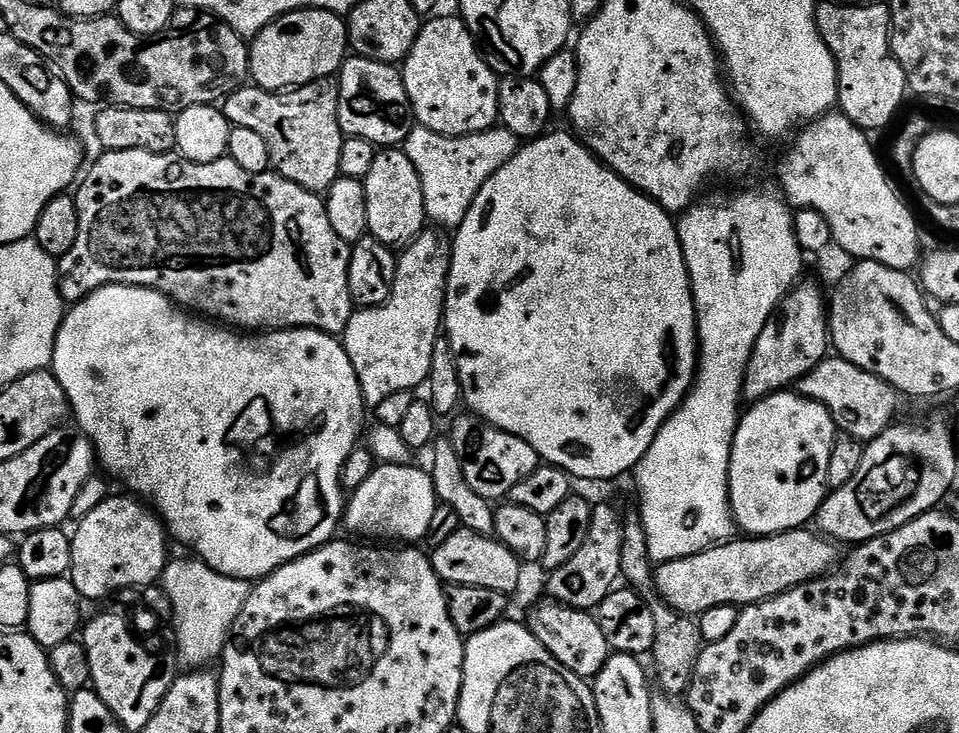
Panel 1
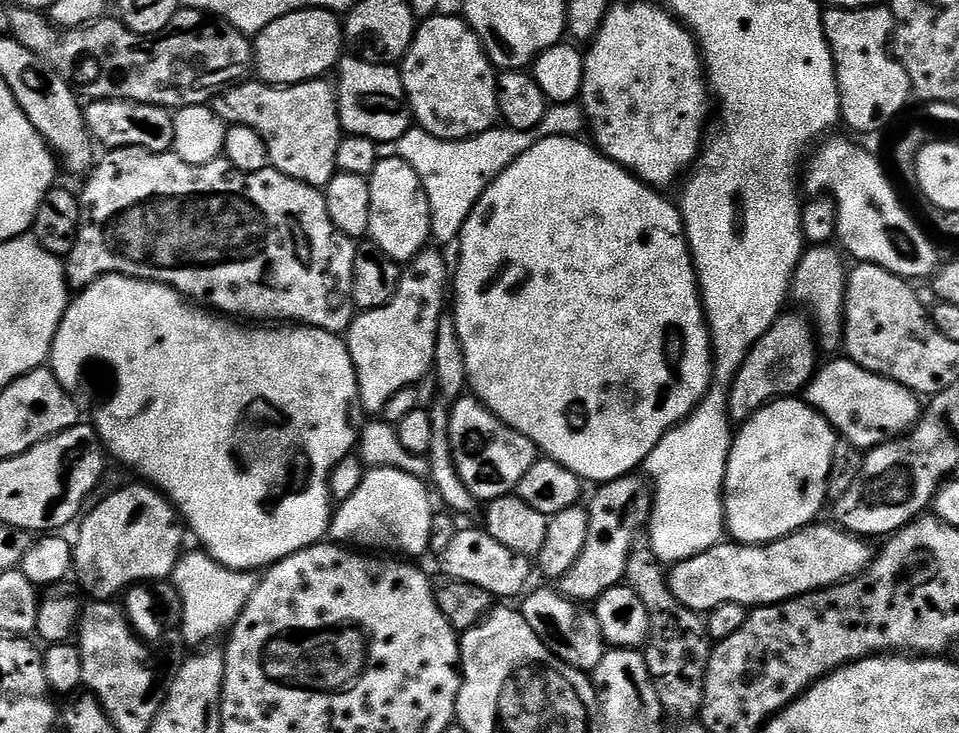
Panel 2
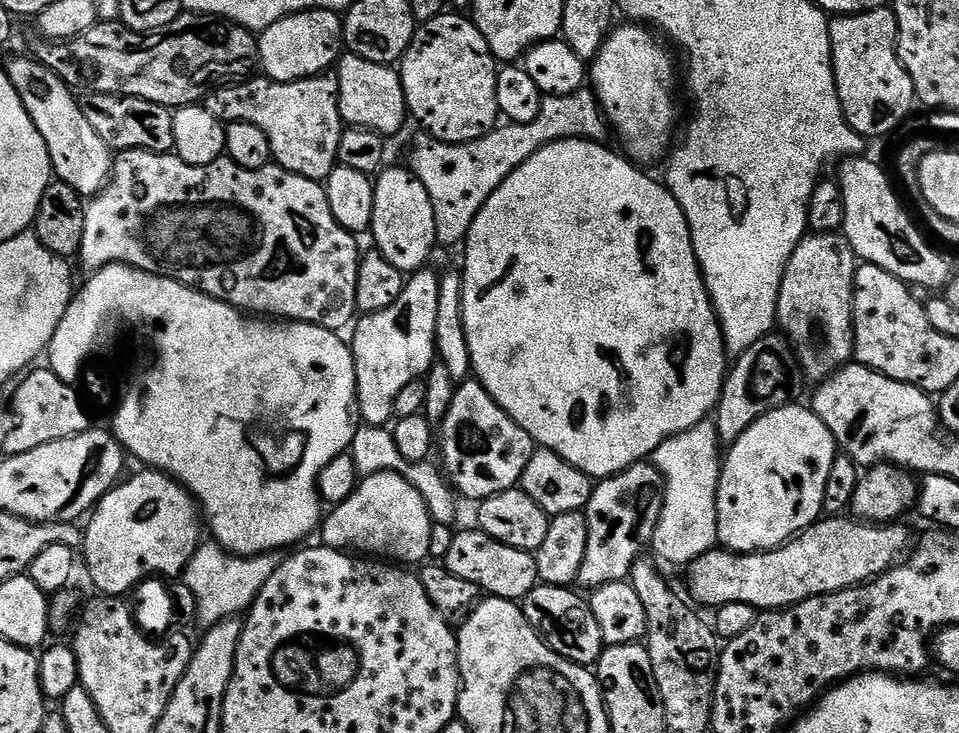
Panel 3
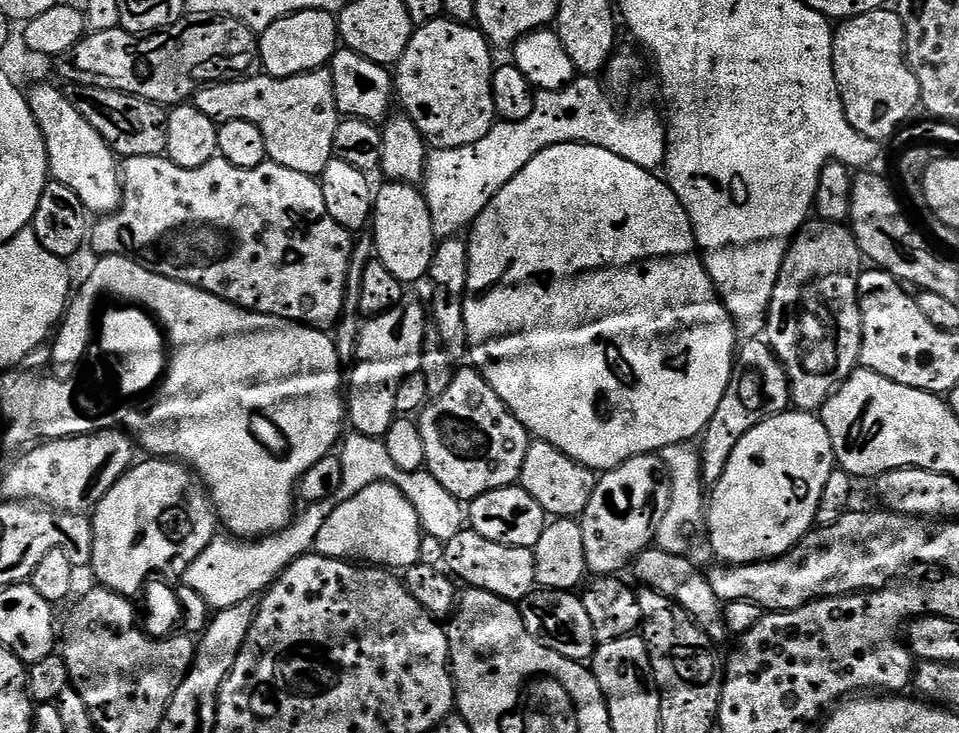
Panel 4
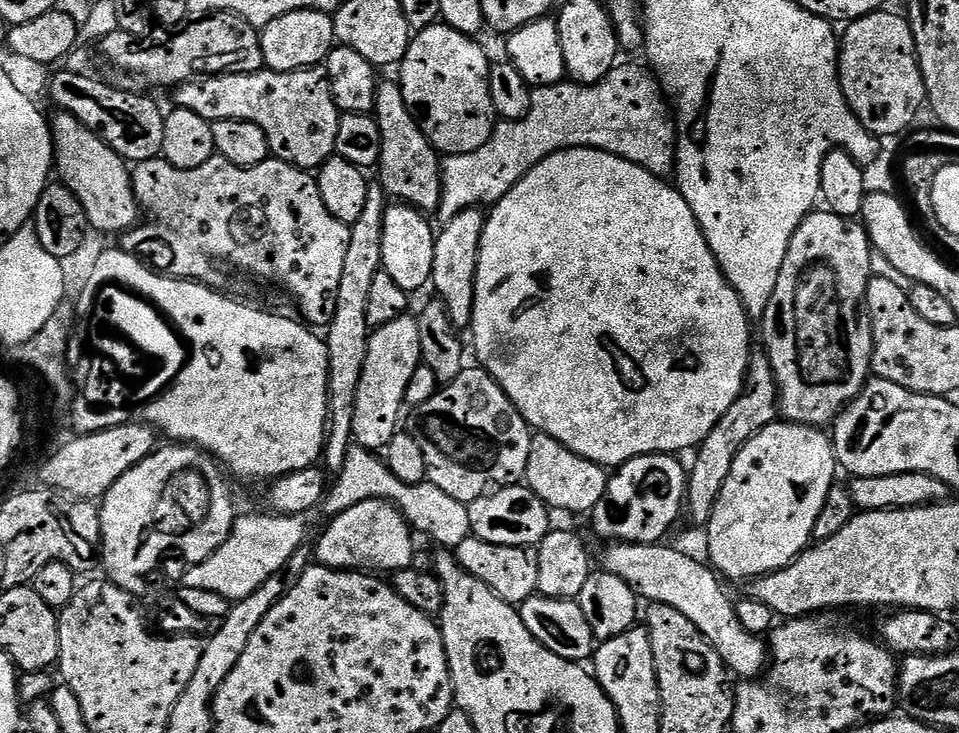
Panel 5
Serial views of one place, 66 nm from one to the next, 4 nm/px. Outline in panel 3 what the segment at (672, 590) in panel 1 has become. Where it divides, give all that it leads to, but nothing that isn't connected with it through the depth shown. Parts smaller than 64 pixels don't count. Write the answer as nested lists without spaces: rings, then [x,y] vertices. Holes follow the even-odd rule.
[[[821,518],[804,529],[799,536],[792,537],[787,544],[781,544],[779,548],[772,548],[769,552],[707,552],[687,565],[688,588],[693,596],[691,599],[697,605],[709,604],[709,609],[712,610],[730,602],[746,602],[758,610],[775,610],[788,608],[806,598],[825,596],[831,592],[854,588],[857,584],[866,584],[888,571],[909,551],[908,532],[902,525],[900,522],[889,522],[881,526],[859,518]]]

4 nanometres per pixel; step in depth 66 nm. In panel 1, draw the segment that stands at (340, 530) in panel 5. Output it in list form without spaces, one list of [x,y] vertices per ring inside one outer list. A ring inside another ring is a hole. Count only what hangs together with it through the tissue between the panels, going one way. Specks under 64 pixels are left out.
[[[394,464],[391,466],[376,466],[373,467],[372,473],[370,474],[370,478],[366,478],[366,482],[362,482],[362,486],[358,486],[358,490],[356,492],[351,493],[350,499],[347,501],[344,515],[342,517],[343,527],[346,529],[349,528],[350,531],[353,532],[351,535],[356,538],[368,538],[364,536],[373,536],[373,541],[376,542],[399,542],[404,546],[412,546],[417,542],[416,540],[420,540],[424,535],[427,534],[428,531],[431,530],[432,524],[431,520],[436,516],[436,506],[438,507],[438,499],[436,497],[435,486],[432,485],[432,477],[429,475],[427,471],[424,472],[420,468],[416,468],[417,466],[409,466],[406,464]]]

